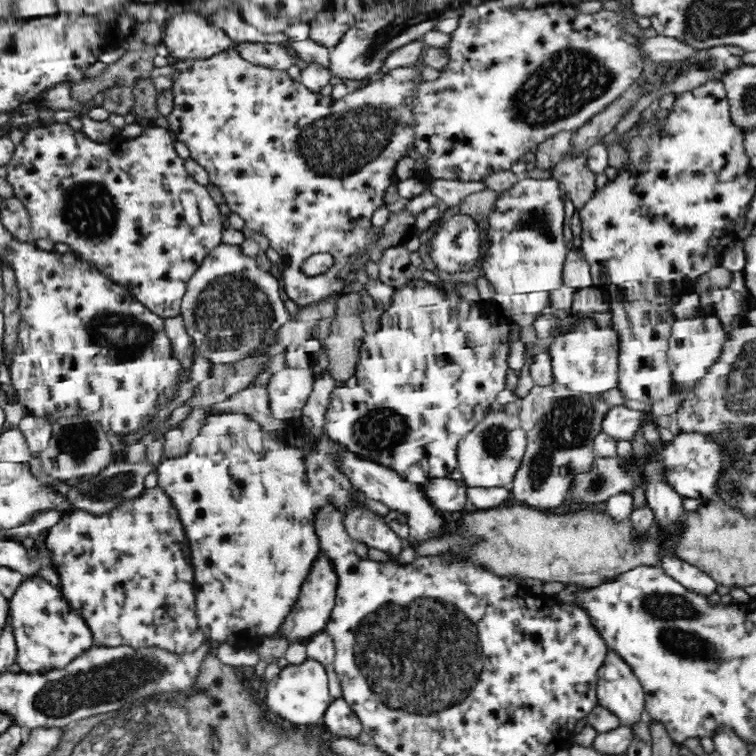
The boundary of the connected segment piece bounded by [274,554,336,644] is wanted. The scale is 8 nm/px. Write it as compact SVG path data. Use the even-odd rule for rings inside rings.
M322 554L316 560L308 578L302 585L297 602L292 606L290 613L278 624L278 630L274 632L278 638L284 638L290 644L306 643L318 633L325 630L325 626L330 618L332 608L335 604L336 573L328 559Z

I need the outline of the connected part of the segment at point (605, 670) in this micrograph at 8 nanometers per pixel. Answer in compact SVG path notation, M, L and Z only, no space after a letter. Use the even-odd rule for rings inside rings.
M608 648L597 677L599 703L616 714L624 725L638 722L645 712L647 695L640 679L615 648Z

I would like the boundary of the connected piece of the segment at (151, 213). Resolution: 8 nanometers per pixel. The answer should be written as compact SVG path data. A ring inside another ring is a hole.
M52 123L47 126L38 127L26 133L26 136L20 144L16 145L14 156L6 165L7 175L5 178L13 186L15 196L18 197L22 204L27 208L31 220L31 234L28 243L34 245L36 240L46 238L52 242L64 242L70 246L70 250L80 253L80 256L91 260L99 270L110 276L112 281L125 286L134 298L143 302L152 312L158 314L163 319L165 317L178 316L180 312L180 302L186 290L188 281L200 268L204 258L208 256L217 246L222 243L224 232L224 219L226 216L220 213L218 205L212 199L207 187L202 186L188 174L184 168L184 159L180 158L174 144L177 138L167 129L155 124L144 124L142 134L135 139L127 139L125 142L114 144L110 142L95 142L87 138L82 131L75 132L67 123ZM182 192L192 192L196 196L197 206L201 216L200 224L192 227L184 219L184 208L182 207Z

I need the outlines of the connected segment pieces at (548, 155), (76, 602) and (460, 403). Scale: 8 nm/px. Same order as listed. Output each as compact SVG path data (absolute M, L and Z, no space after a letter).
M564 130L546 138L546 141L536 144L533 153L536 156L535 164L540 169L552 170L564 157L572 138L577 130Z
M145 488L132 499L123 499L117 503L117 506L109 512L102 515L94 515L84 510L64 513L63 517L50 528L50 534L46 542L48 549L52 549L55 554L54 562L59 568L59 578L61 579L64 596L72 603L80 615L84 616L88 626L94 633L96 646L108 647L122 644L138 646L159 646L166 650L176 651L178 654L184 654L196 650L205 643L204 635L200 632L200 627L196 620L195 598L192 594L192 568L188 566L188 540L185 538L184 525L181 524L178 514L172 505L172 500L160 489Z
M415 278L410 284L397 289L392 306L381 316L381 326L374 334L365 336L360 349L360 358L354 366L354 374L346 380L340 380L338 386L330 393L326 412L324 412L325 432L341 445L344 445L350 453L356 454L361 459L377 462L381 466L390 468L412 485L418 485L426 490L430 482L436 482L438 478L451 479L452 470L457 467L457 446L459 440L467 432L480 422L481 418L491 409L496 407L497 394L504 390L504 378L506 378L506 356L509 356L510 323L503 319L503 315L497 308L496 301L465 301L460 299L452 286L445 290L437 290L434 285L421 278Z

